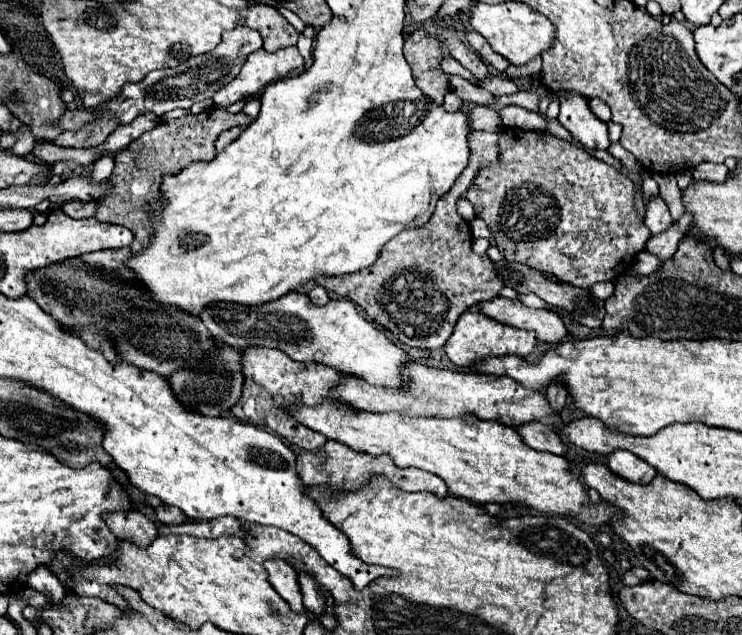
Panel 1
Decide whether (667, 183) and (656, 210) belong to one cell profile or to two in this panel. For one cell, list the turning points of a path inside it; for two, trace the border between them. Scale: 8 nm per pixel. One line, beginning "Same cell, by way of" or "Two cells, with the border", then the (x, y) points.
Two cells, with the border (660, 196), (668, 205), (671, 217), (674, 220), (674, 222)

